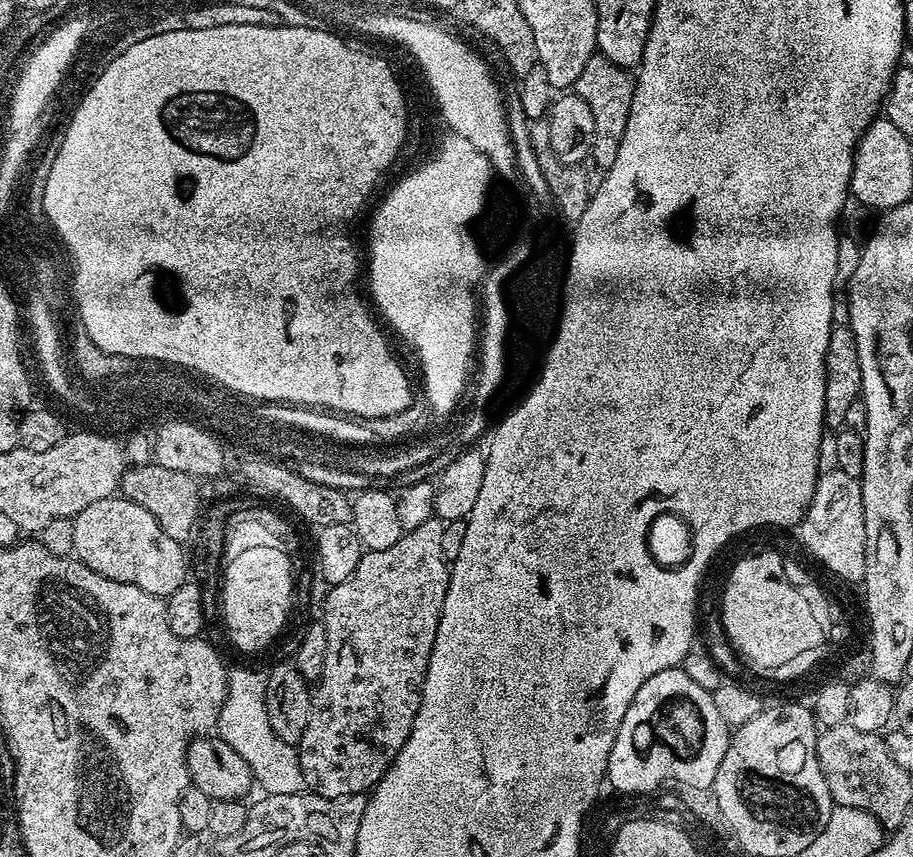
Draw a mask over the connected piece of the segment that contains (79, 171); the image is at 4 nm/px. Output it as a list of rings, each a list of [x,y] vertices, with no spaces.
[[[214,26],[210,30],[174,30],[166,34],[154,34],[154,38],[142,38],[140,44],[132,44],[119,58],[112,60],[114,70],[108,71],[105,80],[100,80],[98,90],[90,97],[90,102],[86,102],[73,130],[64,134],[68,138],[66,150],[60,152],[60,160],[56,160],[51,167],[52,180],[47,182],[48,212],[52,212],[52,220],[56,220],[56,224],[62,224],[61,232],[69,235],[71,246],[76,248],[79,270],[83,276],[82,303],[86,319],[89,320],[93,335],[99,338],[100,344],[105,344],[111,351],[128,352],[128,355],[141,354],[145,359],[154,358],[163,364],[173,364],[184,370],[193,368],[193,373],[257,401],[311,406],[313,409],[331,410],[349,418],[380,419],[386,415],[407,413],[413,407],[412,392],[408,389],[408,376],[404,373],[403,366],[392,357],[392,352],[384,341],[385,333],[374,319],[369,305],[356,301],[356,296],[353,295],[353,291],[358,287],[356,271],[359,268],[361,271],[362,256],[361,253],[360,256],[356,253],[356,244],[352,241],[352,223],[355,222],[356,215],[363,210],[368,195],[376,188],[376,183],[381,183],[380,168],[384,168],[384,164],[392,160],[392,152],[402,152],[405,147],[404,135],[408,132],[410,113],[400,104],[400,92],[396,92],[396,84],[392,84],[392,76],[388,76],[388,68],[384,68],[380,60],[360,56],[360,52],[348,52],[348,48],[344,48],[344,38],[326,31],[323,27]]]

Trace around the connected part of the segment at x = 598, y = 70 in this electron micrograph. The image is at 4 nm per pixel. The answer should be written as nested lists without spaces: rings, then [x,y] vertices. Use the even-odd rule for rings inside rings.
[[[594,54],[582,66],[574,85],[575,95],[590,106],[594,113],[594,138],[592,139],[591,163],[596,163],[600,170],[607,170],[614,164],[618,146],[622,146],[622,134],[626,130],[626,118],[630,118],[630,102],[634,98],[636,81],[633,73],[627,68],[618,66],[605,56]]]

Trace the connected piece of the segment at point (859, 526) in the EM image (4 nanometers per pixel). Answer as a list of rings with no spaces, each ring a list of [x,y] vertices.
[[[838,466],[833,467],[830,474],[823,473],[815,498],[800,522],[804,526],[804,540],[801,545],[805,549],[809,548],[814,559],[848,582],[858,584],[863,581],[868,539],[860,484],[853,477],[846,475]]]

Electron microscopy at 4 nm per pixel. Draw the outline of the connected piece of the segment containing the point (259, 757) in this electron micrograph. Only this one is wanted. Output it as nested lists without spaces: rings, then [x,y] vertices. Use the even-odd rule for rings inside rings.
[[[234,666],[228,668],[228,689],[220,711],[218,735],[226,742],[226,746],[231,746],[241,756],[242,762],[246,762],[246,766],[250,766],[253,781],[257,785],[261,784],[267,795],[298,794],[305,791],[300,753],[293,745],[282,742],[282,738],[278,738],[278,734],[274,734],[273,728],[270,727],[270,718],[266,718],[267,681],[267,675],[263,671],[255,672],[252,668],[234,668]]]

